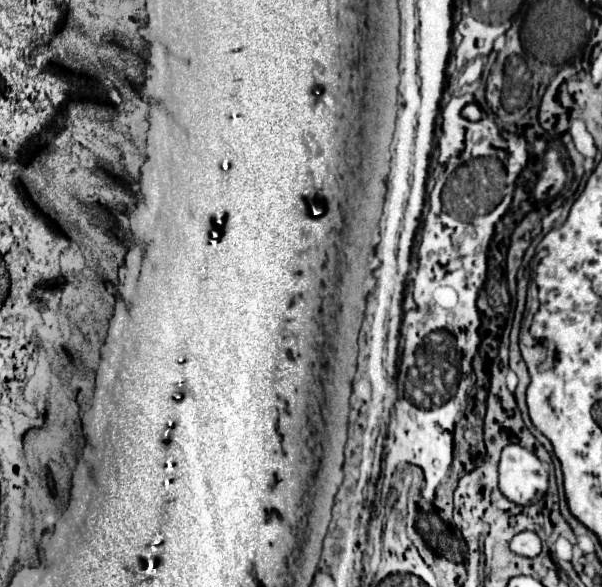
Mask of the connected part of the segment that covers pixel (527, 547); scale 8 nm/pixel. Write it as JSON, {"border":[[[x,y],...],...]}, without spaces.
{"border":[[[521,531],[511,541],[511,551],[523,557],[537,557],[541,553],[541,539],[533,531]]]}

